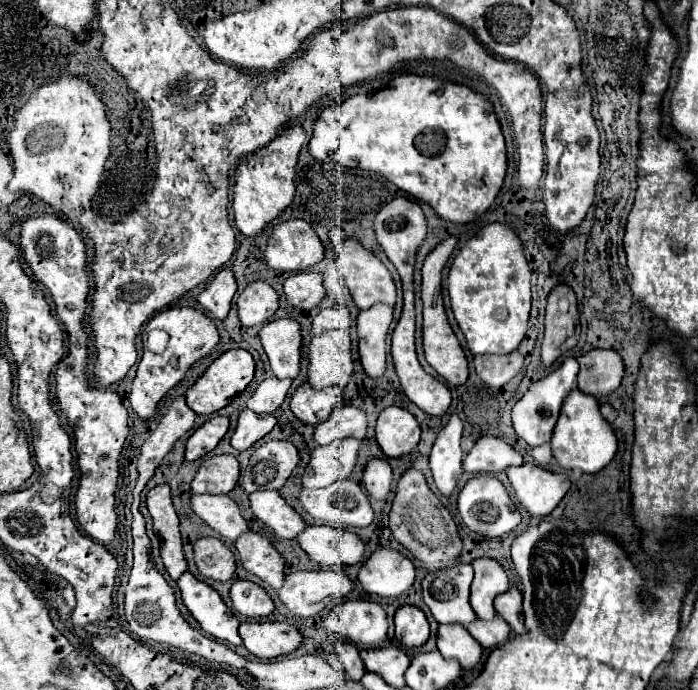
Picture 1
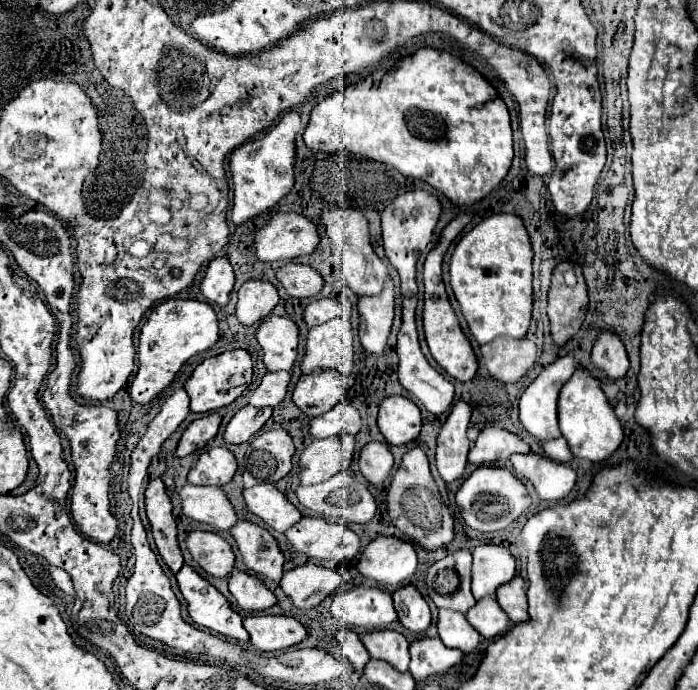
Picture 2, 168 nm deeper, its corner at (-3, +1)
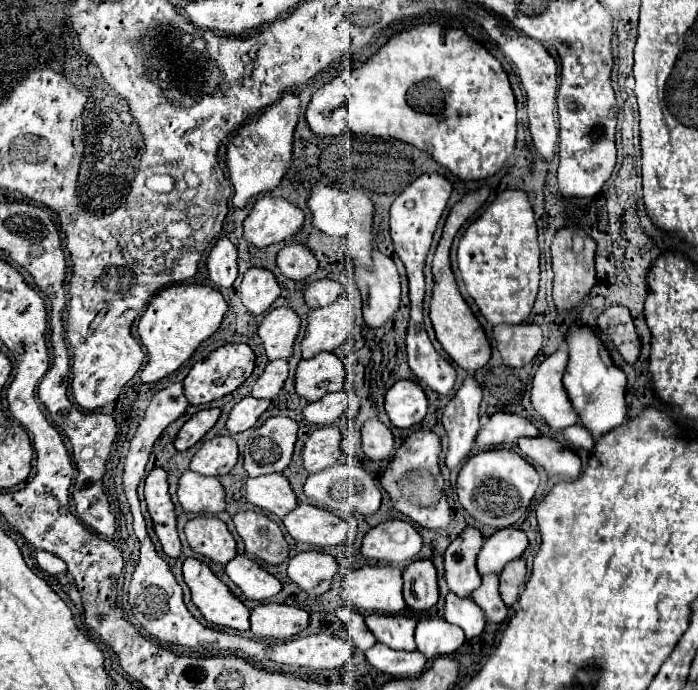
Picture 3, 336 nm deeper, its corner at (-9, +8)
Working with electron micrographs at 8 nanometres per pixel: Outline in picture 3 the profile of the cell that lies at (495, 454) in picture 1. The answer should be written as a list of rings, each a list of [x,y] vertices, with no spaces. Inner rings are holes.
[[[499,411],[491,415],[489,423],[477,433],[475,445],[479,449],[497,449],[517,443],[519,437],[537,437],[539,429],[525,417]]]

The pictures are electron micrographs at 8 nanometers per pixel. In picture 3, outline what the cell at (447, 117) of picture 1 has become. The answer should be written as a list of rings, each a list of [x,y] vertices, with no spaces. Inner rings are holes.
[[[423,23],[393,35],[373,57],[355,69],[345,69],[319,87],[305,111],[305,119],[315,135],[337,137],[345,129],[375,137],[395,137],[427,151],[439,165],[463,181],[495,175],[515,149],[515,95],[503,65],[485,45],[463,29]]]

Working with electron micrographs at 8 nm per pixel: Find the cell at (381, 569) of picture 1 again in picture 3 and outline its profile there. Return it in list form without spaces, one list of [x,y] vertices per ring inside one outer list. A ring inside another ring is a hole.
[[[385,521],[363,537],[361,553],[379,563],[411,563],[421,551],[421,535],[409,521]]]

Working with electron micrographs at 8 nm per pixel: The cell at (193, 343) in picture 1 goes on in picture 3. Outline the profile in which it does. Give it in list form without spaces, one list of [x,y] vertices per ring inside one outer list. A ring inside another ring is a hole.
[[[169,285],[161,289],[149,301],[137,325],[137,335],[149,355],[149,361],[141,371],[141,381],[159,381],[181,367],[193,355],[195,347],[219,329],[225,311],[227,303],[223,295],[209,285]]]

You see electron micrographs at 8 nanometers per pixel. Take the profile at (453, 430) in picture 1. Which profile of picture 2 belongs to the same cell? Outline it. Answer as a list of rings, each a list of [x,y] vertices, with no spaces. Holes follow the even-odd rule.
[[[459,400],[437,438],[437,470],[445,484],[455,482],[463,476],[465,464],[467,464],[467,452],[469,452],[469,440],[467,440],[467,426],[471,418],[471,408]]]

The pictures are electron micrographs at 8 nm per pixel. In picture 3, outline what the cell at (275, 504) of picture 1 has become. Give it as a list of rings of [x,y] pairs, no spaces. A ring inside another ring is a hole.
[[[283,473],[247,479],[247,501],[283,519],[297,507],[297,497]]]

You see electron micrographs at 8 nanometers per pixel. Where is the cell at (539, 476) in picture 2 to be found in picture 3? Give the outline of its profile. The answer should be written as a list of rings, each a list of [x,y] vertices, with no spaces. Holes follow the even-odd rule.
[[[539,435],[535,439],[519,439],[517,447],[531,463],[541,465],[549,477],[577,479],[581,473],[579,455],[553,437]]]

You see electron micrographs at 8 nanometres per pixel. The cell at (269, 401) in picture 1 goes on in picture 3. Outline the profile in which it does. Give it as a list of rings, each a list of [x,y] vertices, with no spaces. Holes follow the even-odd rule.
[[[283,359],[271,361],[271,363],[265,367],[263,375],[257,379],[257,383],[253,385],[251,395],[257,397],[257,399],[273,399],[273,397],[281,391],[283,383],[285,383],[285,379],[287,379],[287,373],[289,373],[287,361],[283,361]]]

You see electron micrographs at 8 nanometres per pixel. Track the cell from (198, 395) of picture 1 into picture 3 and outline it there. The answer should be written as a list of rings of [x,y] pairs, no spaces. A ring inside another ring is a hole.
[[[227,343],[219,349],[215,349],[207,359],[199,361],[193,365],[189,375],[183,381],[183,393],[185,399],[191,405],[203,405],[211,403],[213,399],[219,399],[231,391],[235,391],[253,371],[255,367],[255,353],[249,345],[237,345],[237,343]]]

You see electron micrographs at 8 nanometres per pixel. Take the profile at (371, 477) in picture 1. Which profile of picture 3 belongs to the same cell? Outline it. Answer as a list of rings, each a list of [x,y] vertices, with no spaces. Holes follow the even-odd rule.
[[[367,419],[361,429],[363,451],[371,461],[383,461],[393,455],[393,435],[391,429],[379,419]]]

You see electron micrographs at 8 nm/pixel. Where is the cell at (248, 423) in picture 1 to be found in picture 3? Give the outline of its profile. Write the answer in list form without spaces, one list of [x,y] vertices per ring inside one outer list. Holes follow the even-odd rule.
[[[251,395],[243,397],[229,413],[229,419],[227,419],[227,429],[231,433],[241,433],[241,431],[247,431],[251,429],[259,415],[269,407],[269,399],[255,399]]]

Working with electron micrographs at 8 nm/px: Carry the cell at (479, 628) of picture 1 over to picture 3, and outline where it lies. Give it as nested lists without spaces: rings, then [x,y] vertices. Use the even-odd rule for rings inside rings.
[[[485,575],[481,587],[471,593],[471,599],[483,609],[487,621],[503,623],[507,617],[507,607],[499,595],[499,579],[497,575]]]

